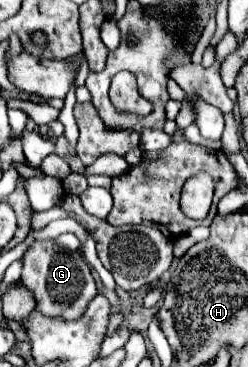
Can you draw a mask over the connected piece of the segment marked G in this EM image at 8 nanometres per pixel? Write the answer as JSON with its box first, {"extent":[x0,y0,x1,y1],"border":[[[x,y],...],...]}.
{"extent":[21,240,97,320],"border":[[[53,240],[33,242],[31,248],[25,252],[23,262],[25,268],[21,282],[29,292],[33,292],[37,310],[43,316],[61,320],[79,320],[85,314],[89,302],[97,296],[97,284],[91,276],[91,268],[81,258],[79,250],[77,252],[61,250],[59,246],[55,246]]]}

